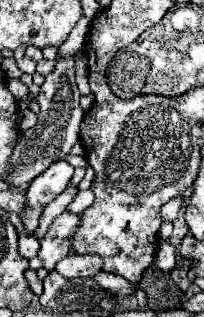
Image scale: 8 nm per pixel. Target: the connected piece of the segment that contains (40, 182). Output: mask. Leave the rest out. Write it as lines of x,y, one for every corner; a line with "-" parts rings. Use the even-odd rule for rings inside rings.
55,161
45,173
35,177
25,193
25,211
19,213
21,223
27,233
33,233
39,225
43,207
51,203
59,193
63,193
73,177
73,167
67,161

